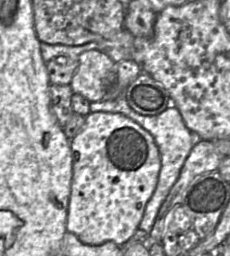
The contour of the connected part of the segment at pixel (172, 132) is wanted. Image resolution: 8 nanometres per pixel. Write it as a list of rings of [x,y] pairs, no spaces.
[[[125,94],[120,95],[113,100],[101,100],[98,102],[91,102],[89,105],[91,112],[109,112],[120,113],[127,118],[133,120],[143,129],[148,131],[154,138],[161,157],[161,168],[158,176],[158,182],[153,195],[146,204],[142,220],[140,221],[138,229],[150,234],[158,211],[166,199],[170,189],[177,181],[180,171],[184,165],[196,140],[194,134],[187,128],[180,111],[175,106],[169,106],[163,112],[155,116],[141,115],[131,109],[125,98]]]

